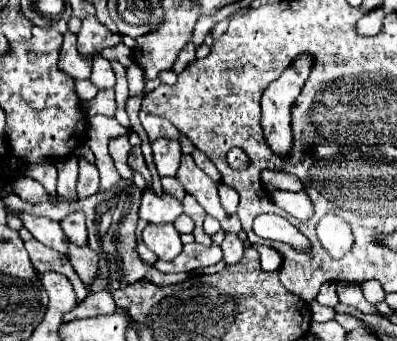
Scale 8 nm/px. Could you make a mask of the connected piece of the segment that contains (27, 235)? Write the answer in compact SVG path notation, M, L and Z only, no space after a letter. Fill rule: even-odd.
M24 227L20 229L20 237L22 237L22 241L24 241L24 247L26 247L30 259L32 259L34 269L36 269L39 274L45 271L54 271L68 275L68 279L72 281L72 285L74 285L74 289L76 289L76 295L80 297L78 301L82 301L82 299L88 295L88 289L84 287L84 283L80 281L80 277L76 275L76 271L72 269L70 261L68 261L64 255L60 255L60 253L48 249L46 245L42 245L40 241L36 241L36 239L32 237L32 233L30 233L28 229L24 229Z

